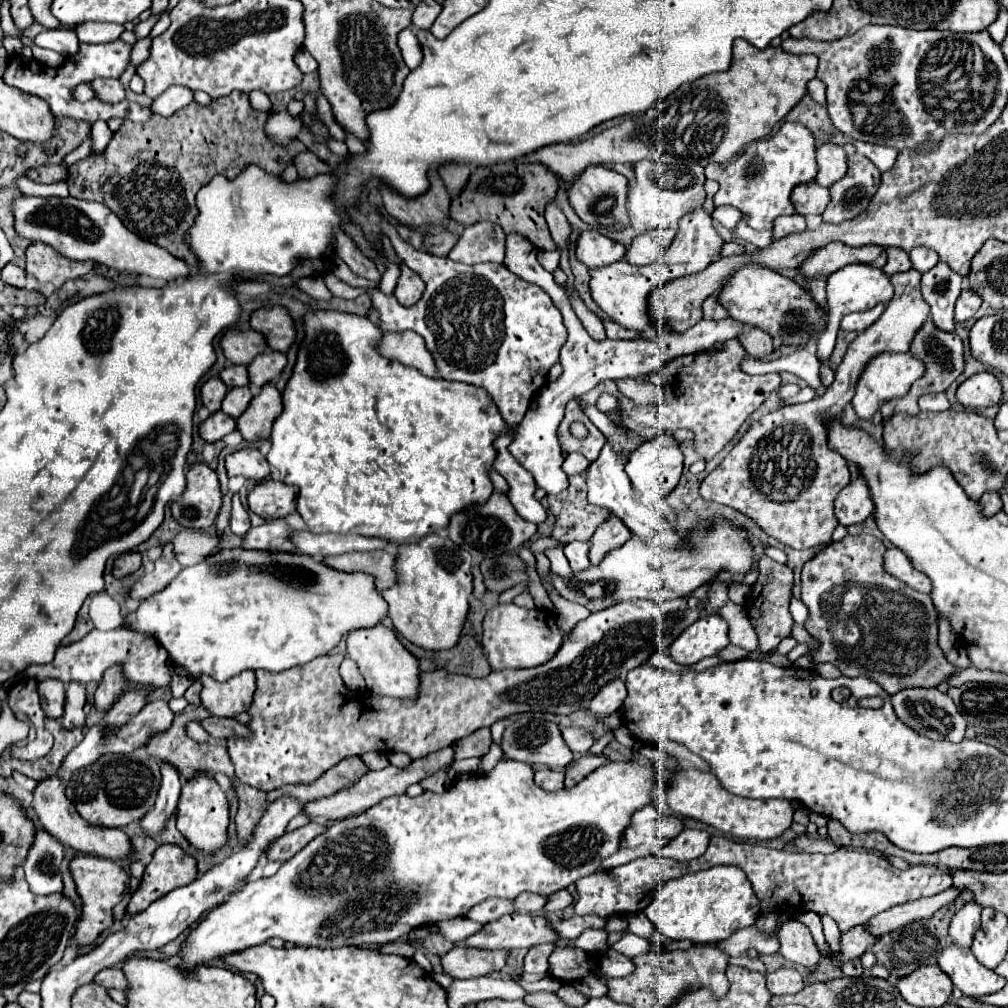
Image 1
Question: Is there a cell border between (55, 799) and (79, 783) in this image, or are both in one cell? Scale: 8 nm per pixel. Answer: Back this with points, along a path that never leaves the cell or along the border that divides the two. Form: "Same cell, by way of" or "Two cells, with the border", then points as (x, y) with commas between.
Two cells, with the border (65, 783), (67, 797), (74, 801), (79, 815), (84, 820), (90, 821), (93, 825), (125, 829)

